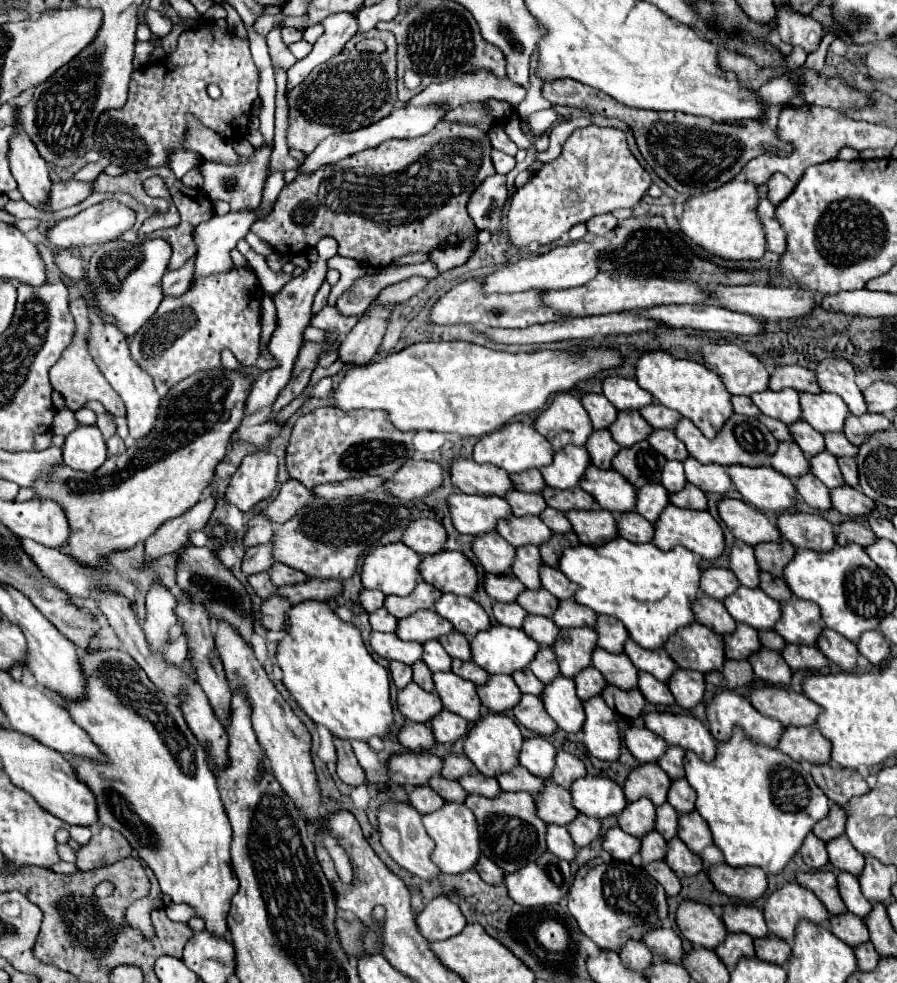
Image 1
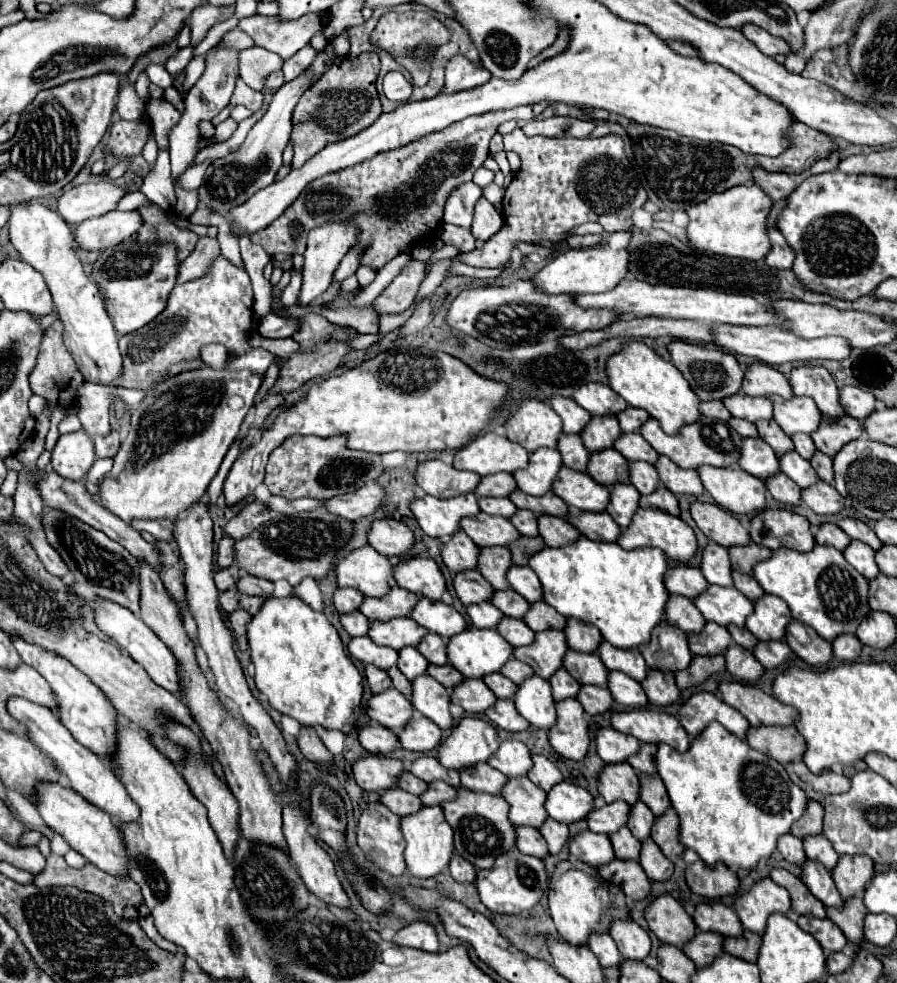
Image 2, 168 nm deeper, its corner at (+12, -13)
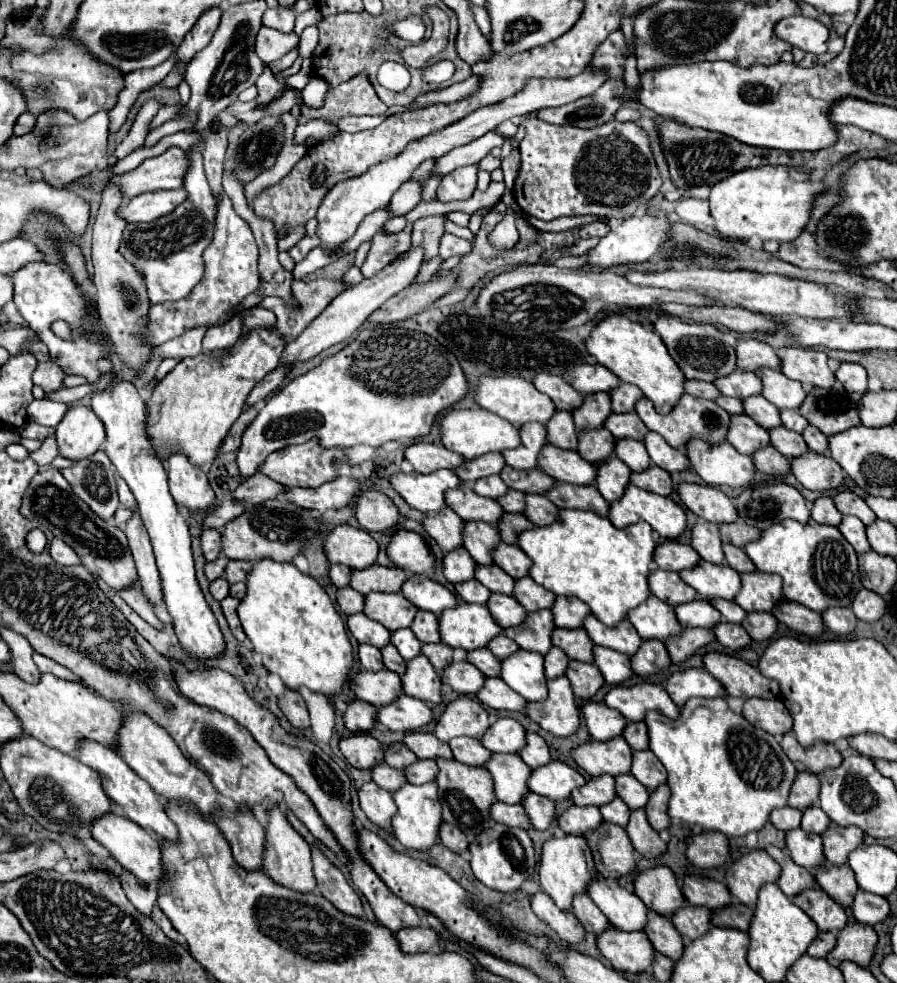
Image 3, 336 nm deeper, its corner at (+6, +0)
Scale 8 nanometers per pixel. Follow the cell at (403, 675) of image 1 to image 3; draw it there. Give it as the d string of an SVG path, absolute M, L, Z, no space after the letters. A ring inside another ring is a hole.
M369 644L359 646L359 662L365 670L371 670L371 672L379 672L385 668L381 650L377 650L375 646L369 646Z

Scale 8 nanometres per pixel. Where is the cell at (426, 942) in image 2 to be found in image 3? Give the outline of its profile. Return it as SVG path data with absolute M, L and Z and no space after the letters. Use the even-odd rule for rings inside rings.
M429 926L401 928L397 938L403 946L403 952L427 952L437 942L437 932Z

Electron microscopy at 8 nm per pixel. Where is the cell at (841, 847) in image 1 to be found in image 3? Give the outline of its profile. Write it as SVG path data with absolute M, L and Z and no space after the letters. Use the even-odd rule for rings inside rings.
M817 804L803 812L801 828L803 828L805 832L811 832L811 834L823 834L823 832L829 828L829 824L831 824L831 820L825 816L825 812L823 812Z

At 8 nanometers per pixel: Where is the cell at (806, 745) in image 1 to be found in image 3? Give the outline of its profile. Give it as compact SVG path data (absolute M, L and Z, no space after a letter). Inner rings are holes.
M747 700L743 716L755 728L761 728L773 736L783 736L793 728L793 718L781 700Z

